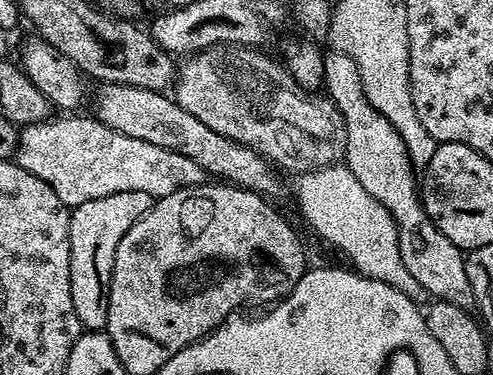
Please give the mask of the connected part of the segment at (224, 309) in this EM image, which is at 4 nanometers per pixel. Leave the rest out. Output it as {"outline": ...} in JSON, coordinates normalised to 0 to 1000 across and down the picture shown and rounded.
{"outline":[[[414,483],[398,499],[359,504],[359,515],[320,523],[308,539],[306,552],[276,595],[266,603],[262,621],[245,632],[245,653],[237,653],[237,685],[229,696],[229,728],[225,731],[225,768],[221,771],[221,845],[217,848],[215,888],[221,901],[239,907],[241,893],[276,893],[286,912],[304,907],[323,925],[335,925],[337,939],[363,936],[381,915],[396,915],[426,883],[434,883],[454,851],[469,848],[487,824],[501,824],[515,803],[517,787],[533,797],[542,776],[558,763],[580,768],[592,752],[590,680],[606,669],[606,637],[590,608],[590,595],[556,552],[556,539],[544,536],[535,523],[523,520],[519,509],[503,509],[497,499],[481,499],[475,488],[458,483]]]}

